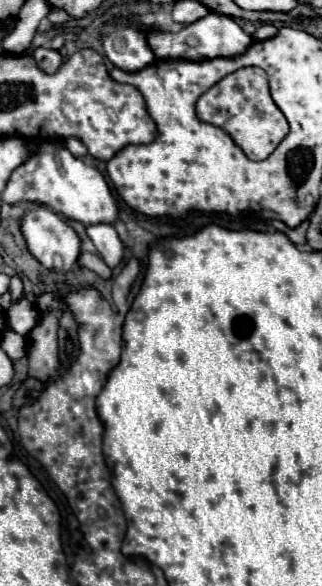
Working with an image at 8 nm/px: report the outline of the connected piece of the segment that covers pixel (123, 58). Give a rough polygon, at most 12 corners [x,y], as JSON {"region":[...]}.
{"region":[[141,25],[103,37],[105,57],[135,73],[155,61]]}

